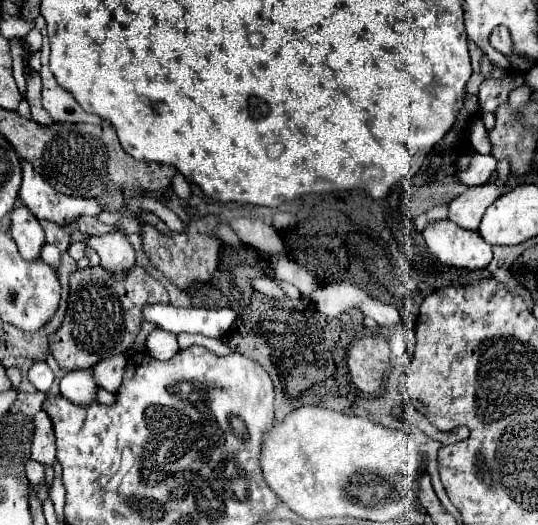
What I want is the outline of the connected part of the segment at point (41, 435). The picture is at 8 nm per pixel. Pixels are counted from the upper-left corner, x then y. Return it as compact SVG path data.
M39 411L33 421L35 421L35 435L33 435L31 457L43 465L53 465L53 461L55 461L55 437L53 437L49 415L45 411Z

